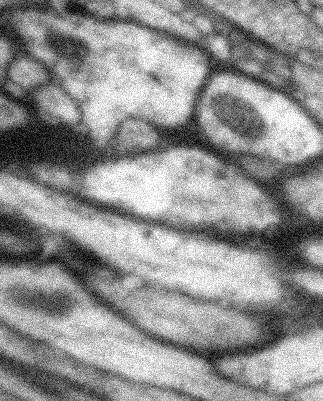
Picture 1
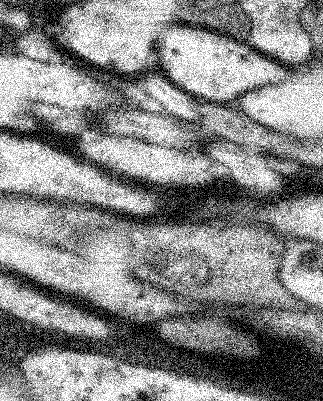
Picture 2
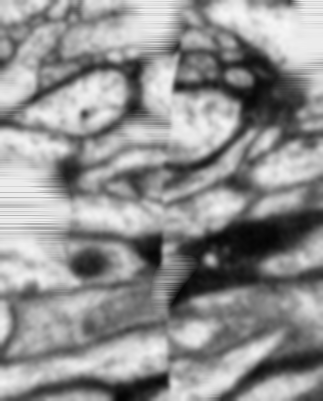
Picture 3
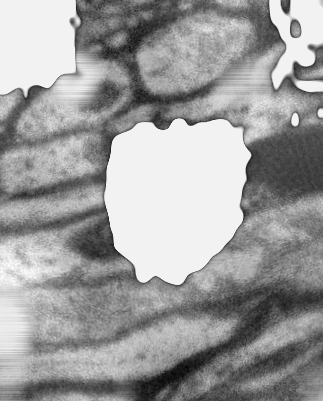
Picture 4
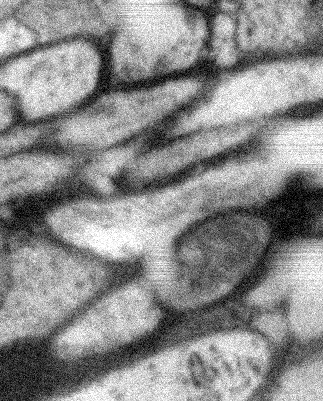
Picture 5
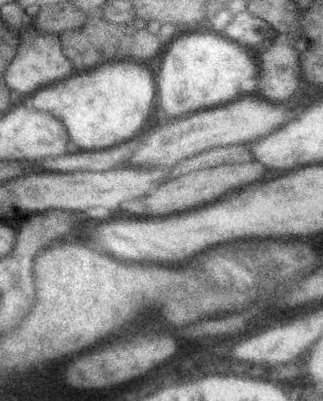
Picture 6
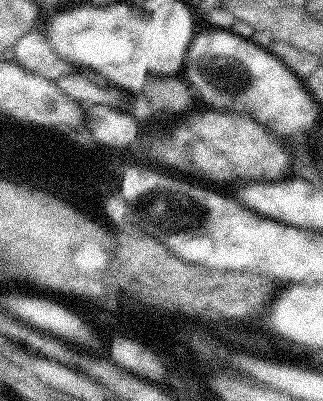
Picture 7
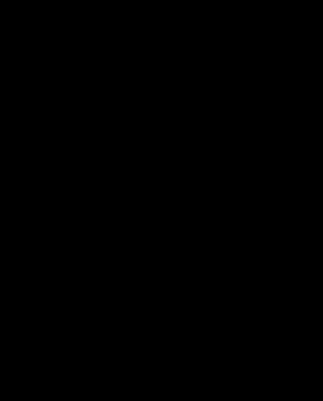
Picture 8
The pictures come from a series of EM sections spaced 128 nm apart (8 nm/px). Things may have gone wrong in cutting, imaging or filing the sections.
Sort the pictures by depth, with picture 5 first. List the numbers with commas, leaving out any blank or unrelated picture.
5, 6, 2, 3, 4, 7, 1

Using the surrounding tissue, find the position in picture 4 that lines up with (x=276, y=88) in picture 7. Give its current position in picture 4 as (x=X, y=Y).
(x=51, y=107)

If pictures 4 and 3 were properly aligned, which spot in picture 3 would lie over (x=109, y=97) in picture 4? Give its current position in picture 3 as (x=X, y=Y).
(x=109, y=107)

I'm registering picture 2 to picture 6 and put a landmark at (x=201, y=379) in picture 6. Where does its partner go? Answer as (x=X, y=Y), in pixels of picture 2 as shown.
(x=116, y=351)

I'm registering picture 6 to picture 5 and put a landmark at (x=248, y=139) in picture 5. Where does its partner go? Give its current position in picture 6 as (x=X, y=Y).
(x=285, y=174)

